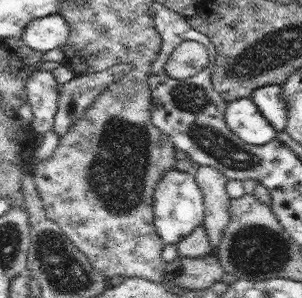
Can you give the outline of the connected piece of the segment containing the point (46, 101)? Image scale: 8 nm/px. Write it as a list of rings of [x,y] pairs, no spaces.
[[[39,70],[27,78],[25,88],[27,102],[33,110],[32,129],[43,135],[54,128],[54,116],[59,106],[59,82],[53,72]]]

